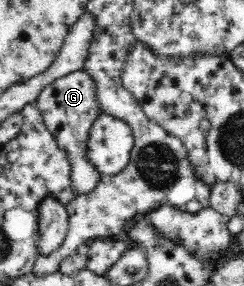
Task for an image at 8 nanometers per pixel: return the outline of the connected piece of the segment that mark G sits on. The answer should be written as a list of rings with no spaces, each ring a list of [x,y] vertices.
[[[74,71],[70,75],[55,79],[45,85],[36,98],[38,108],[42,113],[46,127],[54,134],[60,148],[66,148],[70,154],[70,174],[72,174],[72,186],[74,195],[91,190],[100,173],[87,163],[83,151],[88,137],[88,128],[102,115],[96,103],[95,87],[89,77],[82,71]]]

